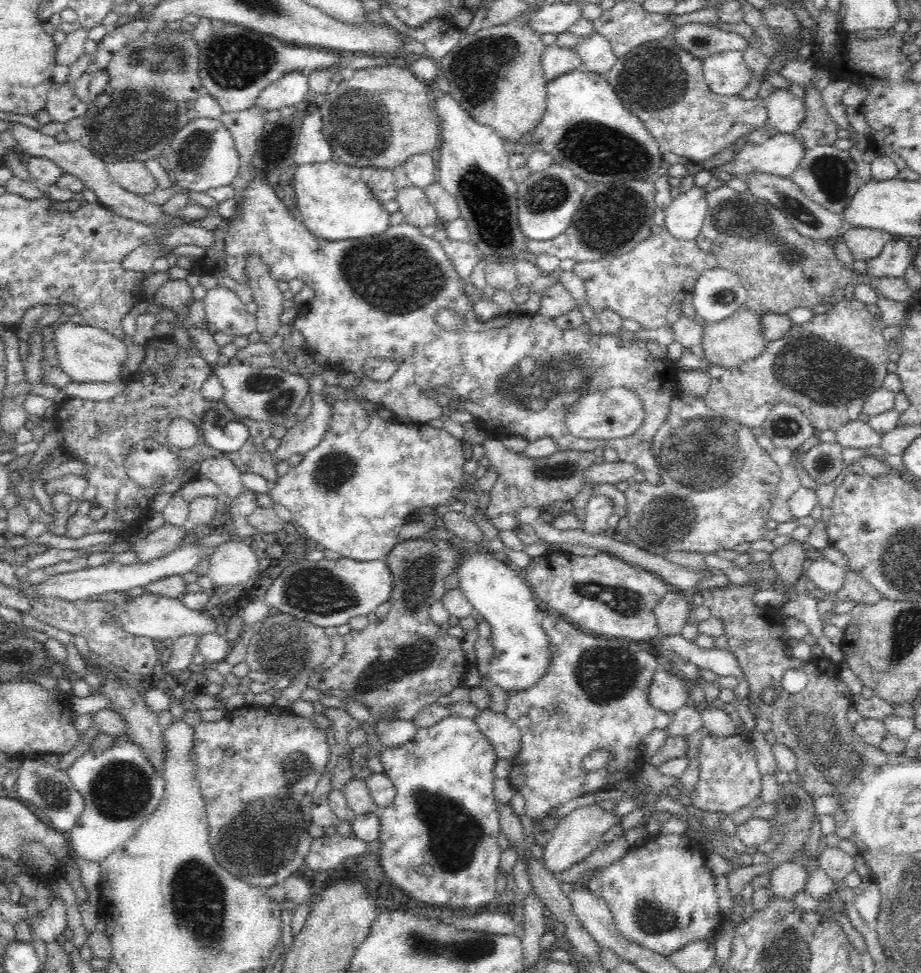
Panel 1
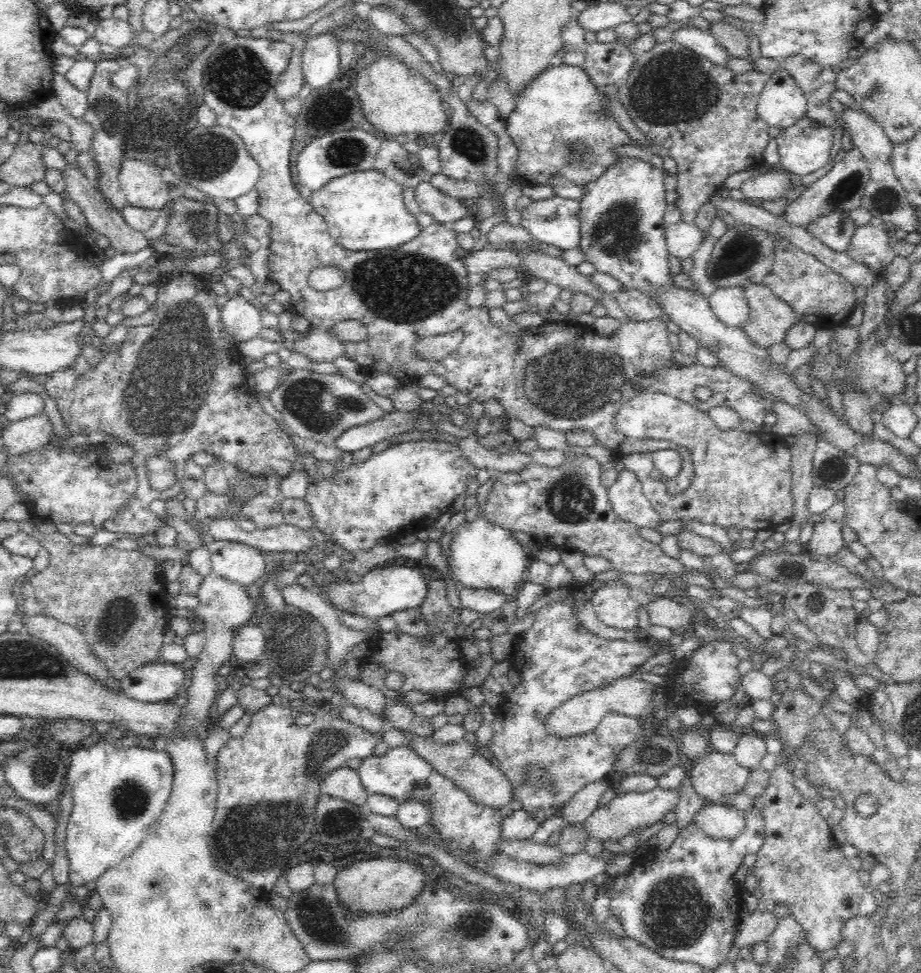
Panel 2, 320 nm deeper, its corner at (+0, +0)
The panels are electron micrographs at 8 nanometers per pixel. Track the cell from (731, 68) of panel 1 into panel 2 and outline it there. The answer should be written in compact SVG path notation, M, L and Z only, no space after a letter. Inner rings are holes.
M692 26L680 27L673 31L670 41L686 48L694 54L704 57L714 64L724 65L729 58L729 54L724 51L724 47L718 44L712 33L708 30L697 29Z

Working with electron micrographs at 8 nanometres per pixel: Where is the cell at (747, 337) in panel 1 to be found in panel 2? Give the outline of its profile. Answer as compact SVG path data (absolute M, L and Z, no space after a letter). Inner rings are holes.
M749 283L744 290L750 318L743 326L747 337L764 348L782 342L799 320L794 309L778 298L769 286Z

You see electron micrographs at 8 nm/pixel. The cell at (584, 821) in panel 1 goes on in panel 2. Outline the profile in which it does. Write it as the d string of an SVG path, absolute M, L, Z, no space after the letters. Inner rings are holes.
M656 787L645 793L618 794L606 808L598 808L585 820L588 836L598 840L614 840L630 833L638 833L642 828L660 822L668 813L676 812L680 800L679 790L664 790Z

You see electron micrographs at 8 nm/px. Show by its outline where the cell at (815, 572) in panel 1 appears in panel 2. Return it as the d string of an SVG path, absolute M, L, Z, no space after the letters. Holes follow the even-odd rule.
M834 518L822 519L815 522L811 539L806 550L814 550L816 554L824 556L826 559L845 545L842 536L843 526L846 525L842 520Z

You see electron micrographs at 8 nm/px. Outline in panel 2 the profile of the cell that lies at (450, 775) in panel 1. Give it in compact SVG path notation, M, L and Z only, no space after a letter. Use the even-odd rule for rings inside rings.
M395 748L385 755L369 756L360 761L356 771L368 795L383 794L399 802L412 799L431 802L431 824L434 829L429 836L449 842L455 850L465 848L469 852L477 852L483 858L498 852L500 840L504 839L501 835L503 818L500 813L489 806L478 805L464 789L434 770L414 749Z

